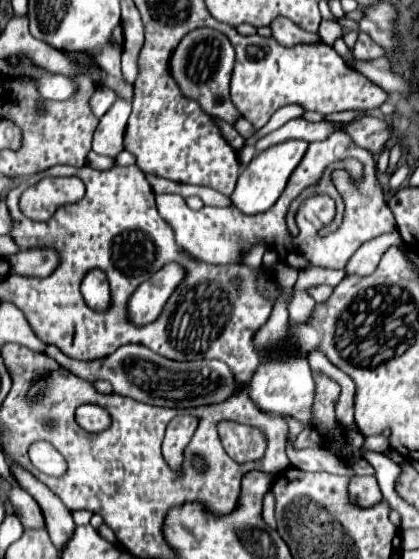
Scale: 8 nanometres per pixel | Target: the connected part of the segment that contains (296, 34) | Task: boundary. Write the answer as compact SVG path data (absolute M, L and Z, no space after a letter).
M281 17L281 19L275 19L271 25L271 31L273 31L273 39L285 47L293 47L297 43L317 43L321 41L319 35L315 33L307 33L307 31L301 31L293 21Z

